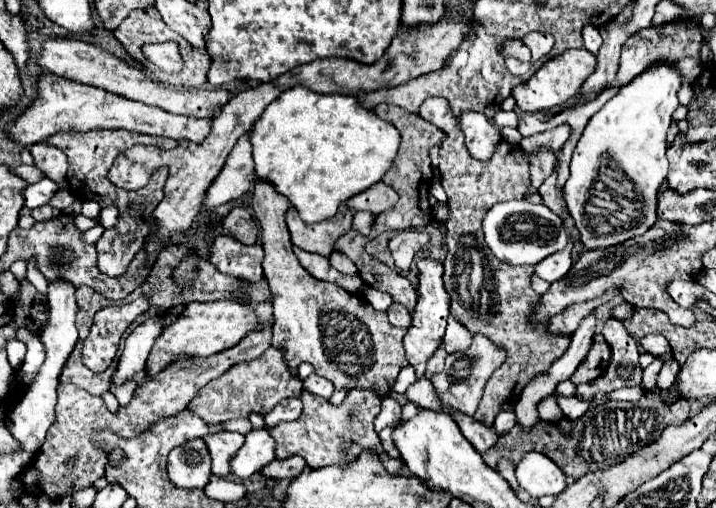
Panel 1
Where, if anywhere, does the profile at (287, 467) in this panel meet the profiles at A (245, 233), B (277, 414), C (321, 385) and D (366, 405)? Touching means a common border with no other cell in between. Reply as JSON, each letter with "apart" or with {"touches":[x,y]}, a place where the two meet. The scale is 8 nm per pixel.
{"A":"apart","B":"apart","C":"apart","D":{"touches":[294,455]}}

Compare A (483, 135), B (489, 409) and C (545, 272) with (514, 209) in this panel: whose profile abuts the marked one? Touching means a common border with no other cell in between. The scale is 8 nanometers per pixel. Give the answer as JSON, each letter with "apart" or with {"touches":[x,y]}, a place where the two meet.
{"A":"apart","B":{"touches":[484,237]},"C":{"touches":[553,253]}}

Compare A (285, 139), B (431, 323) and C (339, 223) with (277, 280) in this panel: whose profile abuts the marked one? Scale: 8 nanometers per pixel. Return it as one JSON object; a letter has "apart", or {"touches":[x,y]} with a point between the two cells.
{"A":{"touches":[275,190]},"B":{"touches":[403,347]},"C":{"touches":[287,227]}}

